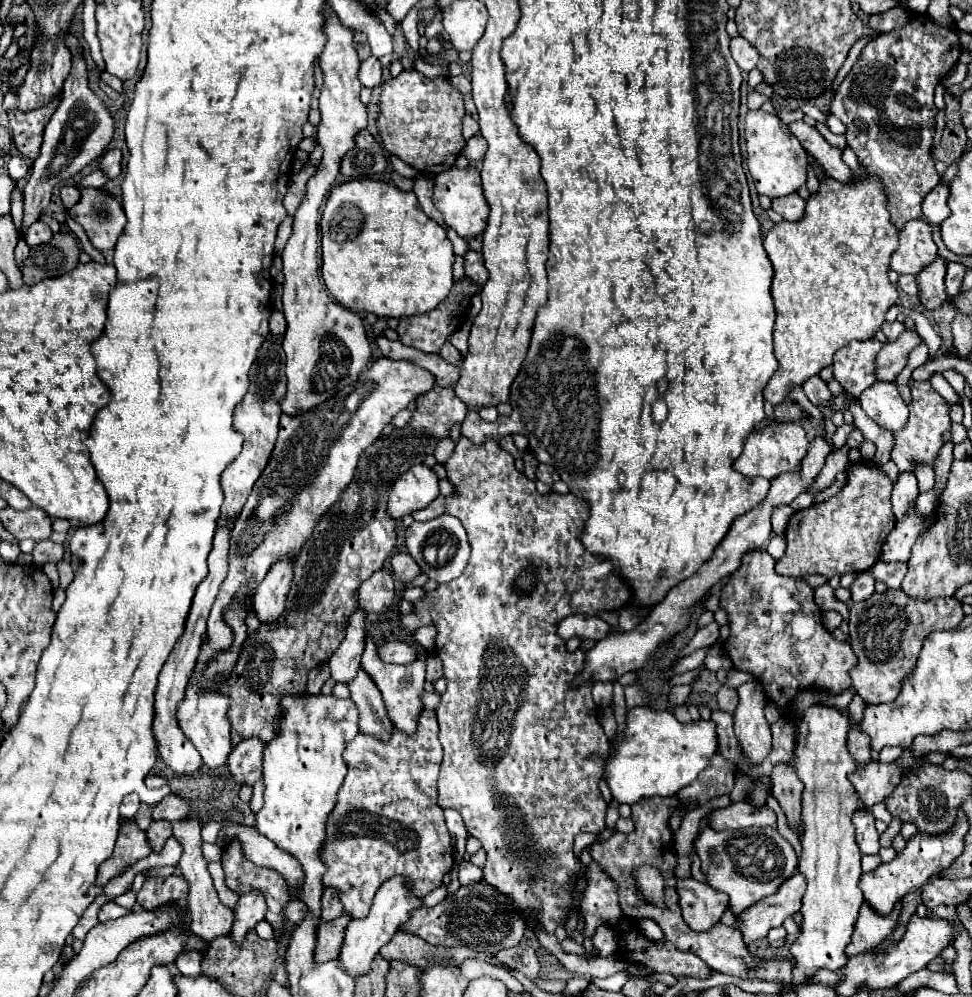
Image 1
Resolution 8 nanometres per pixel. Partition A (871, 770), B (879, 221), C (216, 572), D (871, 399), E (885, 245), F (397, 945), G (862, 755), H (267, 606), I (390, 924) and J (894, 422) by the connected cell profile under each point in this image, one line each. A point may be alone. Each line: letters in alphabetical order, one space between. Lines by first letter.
A
B E
C
D J
F
G
H
I

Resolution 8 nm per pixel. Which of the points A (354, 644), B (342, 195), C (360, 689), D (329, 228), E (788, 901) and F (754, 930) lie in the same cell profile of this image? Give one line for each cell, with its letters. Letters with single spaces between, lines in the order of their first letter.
A
B D
C
E F

